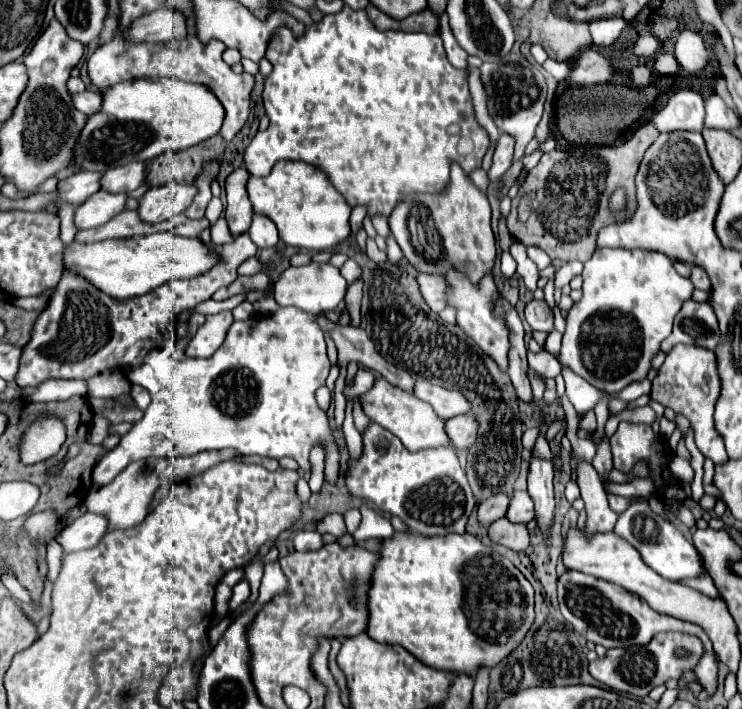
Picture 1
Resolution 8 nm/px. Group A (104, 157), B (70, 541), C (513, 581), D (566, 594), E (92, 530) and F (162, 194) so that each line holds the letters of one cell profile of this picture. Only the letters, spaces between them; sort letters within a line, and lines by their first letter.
A
B E
C
D
F

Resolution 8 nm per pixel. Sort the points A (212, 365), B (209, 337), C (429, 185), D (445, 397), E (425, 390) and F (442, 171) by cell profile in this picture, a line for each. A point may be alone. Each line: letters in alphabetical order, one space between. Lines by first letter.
A
B
C F
D E

